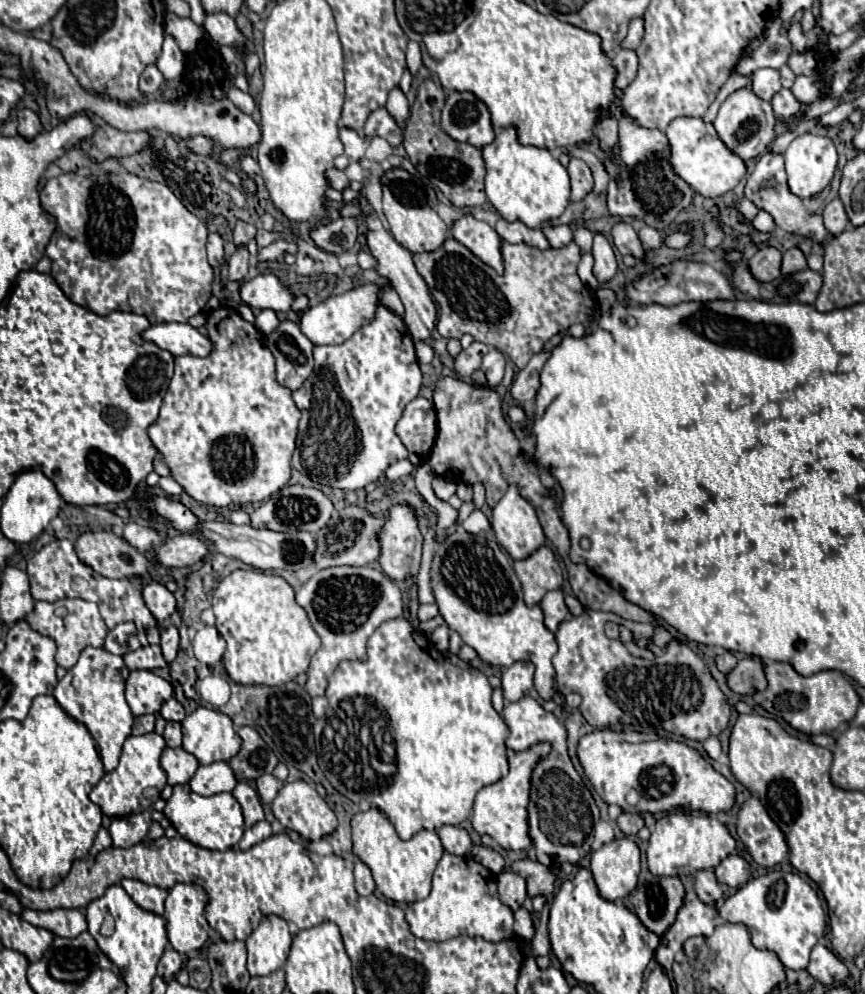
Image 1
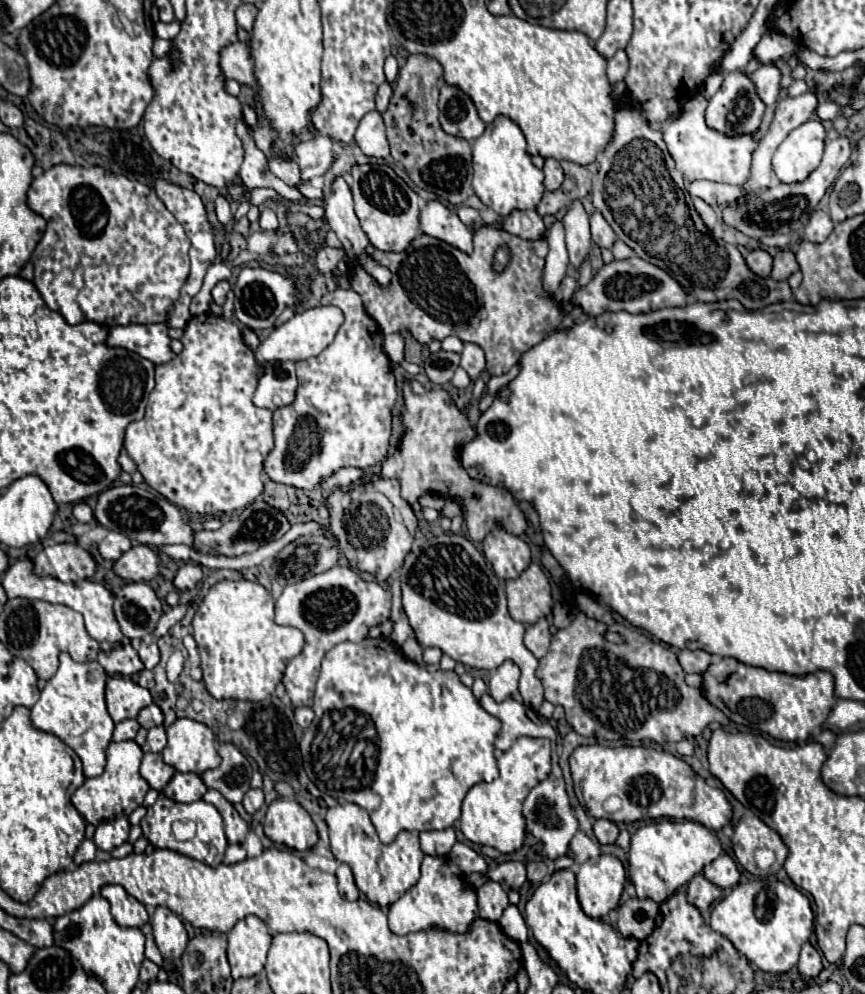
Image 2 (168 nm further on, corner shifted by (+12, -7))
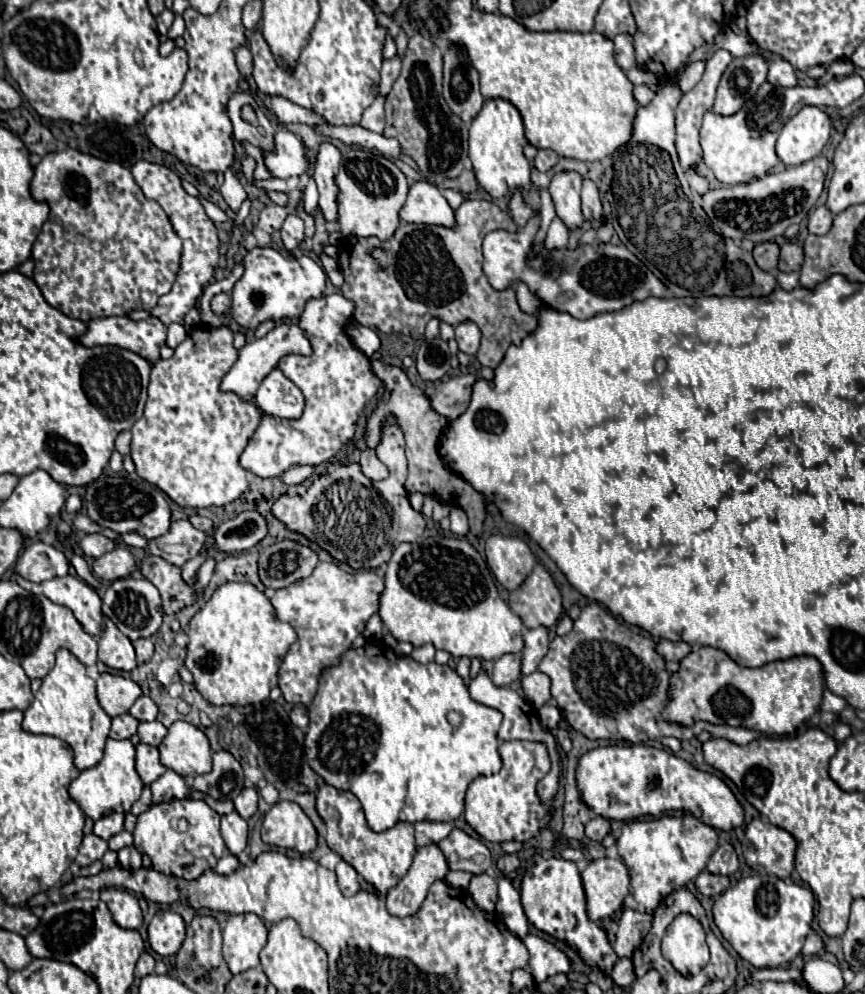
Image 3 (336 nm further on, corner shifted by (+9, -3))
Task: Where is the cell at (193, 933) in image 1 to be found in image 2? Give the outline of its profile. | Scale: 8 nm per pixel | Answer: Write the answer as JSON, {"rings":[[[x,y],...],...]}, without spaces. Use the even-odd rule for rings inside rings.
{"rings":[[[162,906],[156,908],[152,916],[152,932],[164,960],[176,960],[186,950],[186,944],[188,944],[186,928],[172,910]]]}

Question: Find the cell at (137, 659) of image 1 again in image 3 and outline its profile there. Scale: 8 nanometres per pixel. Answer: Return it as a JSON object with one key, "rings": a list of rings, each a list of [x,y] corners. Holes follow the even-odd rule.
{"rings":[[[105,618],[105,628],[99,636],[99,660],[115,670],[131,672],[137,668],[131,640],[123,636],[109,618]]]}

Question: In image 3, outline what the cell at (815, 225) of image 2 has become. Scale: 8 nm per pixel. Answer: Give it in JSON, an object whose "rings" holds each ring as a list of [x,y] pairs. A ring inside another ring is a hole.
{"rings":[[[819,206],[809,214],[809,232],[811,234],[825,234],[833,224],[833,214],[827,206]]]}

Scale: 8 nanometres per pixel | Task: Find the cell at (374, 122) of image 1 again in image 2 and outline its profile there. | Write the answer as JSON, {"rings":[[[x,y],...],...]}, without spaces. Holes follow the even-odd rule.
{"rings":[[[376,110],[368,112],[360,120],[360,126],[354,134],[354,142],[370,158],[386,158],[390,154],[388,140],[386,140],[386,128],[382,124],[382,116]]]}

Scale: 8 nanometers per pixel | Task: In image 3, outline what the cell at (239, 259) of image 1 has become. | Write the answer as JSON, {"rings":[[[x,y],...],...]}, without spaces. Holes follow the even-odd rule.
{"rings":[[[217,294],[217,296],[211,300],[211,310],[213,310],[213,314],[221,316],[221,314],[229,308],[229,304],[231,304],[231,298],[229,298],[227,294]]]}

